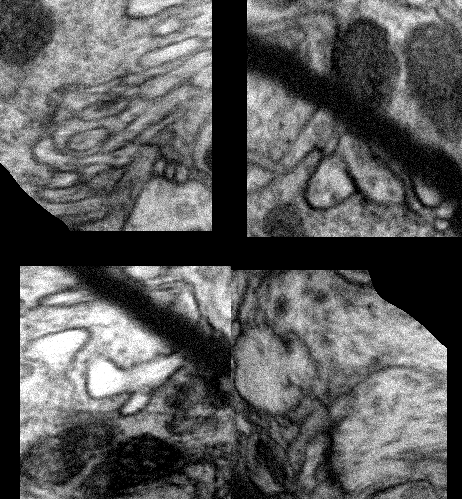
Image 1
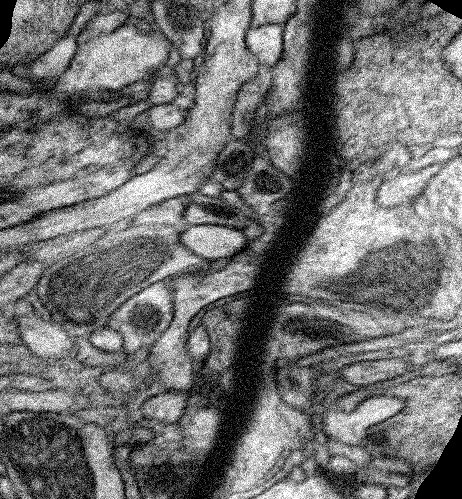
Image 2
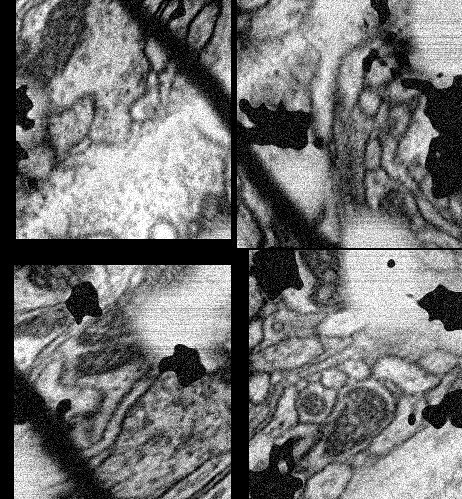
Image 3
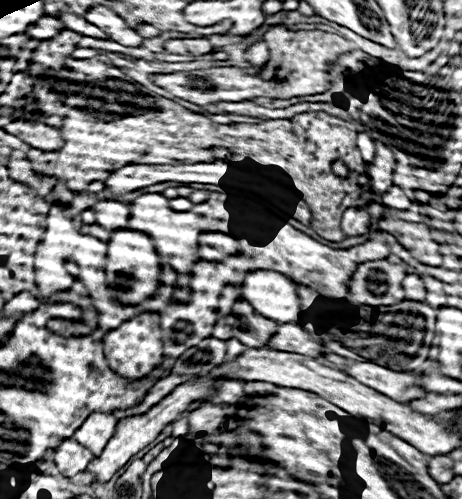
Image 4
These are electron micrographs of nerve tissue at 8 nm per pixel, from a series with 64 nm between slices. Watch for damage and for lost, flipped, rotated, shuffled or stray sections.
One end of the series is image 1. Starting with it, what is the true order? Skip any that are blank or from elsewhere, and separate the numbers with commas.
1, 3, 4, 2

